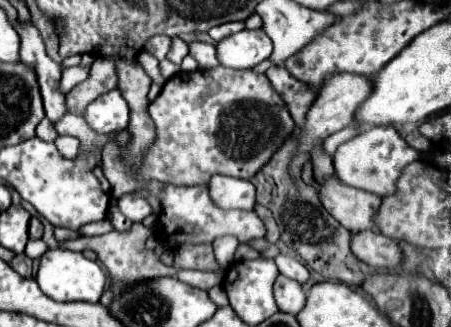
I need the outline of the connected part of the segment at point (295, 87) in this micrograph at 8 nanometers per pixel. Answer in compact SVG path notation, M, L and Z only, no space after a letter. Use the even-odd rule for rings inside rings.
M269 68L267 78L275 92L281 96L281 100L287 104L287 110L293 116L295 124L301 128L305 114L315 100L315 92L299 80L295 80L285 68Z

